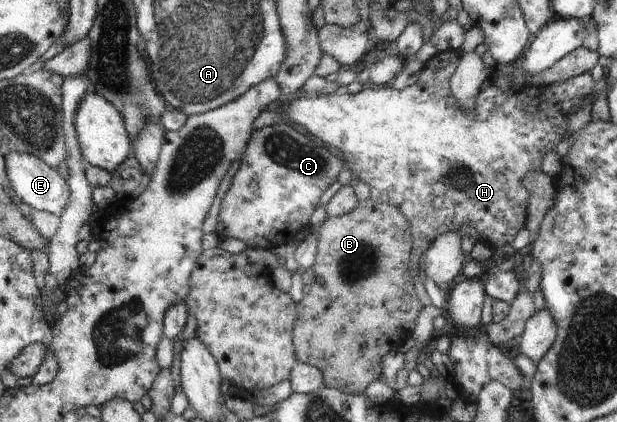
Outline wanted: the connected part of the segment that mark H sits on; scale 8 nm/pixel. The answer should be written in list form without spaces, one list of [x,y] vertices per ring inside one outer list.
[[[445,50],[437,52],[429,59],[420,72],[420,77],[414,85],[406,87],[406,89],[397,90],[390,86],[381,86],[378,89],[366,87],[354,95],[350,95],[345,90],[340,90],[330,95],[321,96],[301,96],[300,99],[290,101],[288,105],[284,105],[284,115],[290,121],[304,127],[310,135],[316,135],[321,142],[328,143],[330,147],[337,150],[338,153],[348,162],[349,169],[353,177],[358,178],[364,183],[368,183],[371,191],[372,201],[392,204],[394,207],[400,208],[404,217],[411,224],[411,235],[416,235],[416,255],[412,257],[422,257],[422,253],[430,249],[431,242],[436,238],[442,237],[447,231],[460,231],[460,235],[464,237],[472,237],[476,242],[488,242],[494,249],[494,252],[500,253],[500,249],[508,243],[512,243],[512,239],[516,237],[516,233],[524,227],[526,221],[526,197],[530,195],[526,187],[522,187],[522,177],[524,173],[528,173],[528,169],[534,163],[534,155],[526,149],[526,147],[548,147],[548,153],[560,151],[560,143],[564,143],[564,139],[568,139],[573,134],[572,132],[572,115],[576,115],[577,111],[584,111],[584,107],[588,104],[594,104],[594,99],[597,96],[596,87],[600,87],[600,79],[596,79],[596,75],[591,75],[590,72],[583,73],[576,77],[566,79],[562,83],[552,83],[554,87],[545,87],[549,85],[523,85],[518,91],[507,93],[495,85],[486,87],[476,95],[474,101],[474,109],[472,111],[464,110],[464,105],[451,94],[450,81],[452,74],[455,73],[456,67],[459,65],[459,54],[457,50]]]

